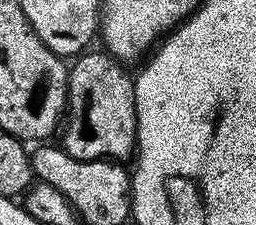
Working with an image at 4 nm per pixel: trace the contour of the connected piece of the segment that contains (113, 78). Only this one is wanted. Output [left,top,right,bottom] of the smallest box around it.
[60,52,136,160]

